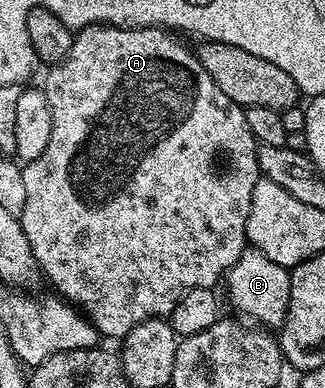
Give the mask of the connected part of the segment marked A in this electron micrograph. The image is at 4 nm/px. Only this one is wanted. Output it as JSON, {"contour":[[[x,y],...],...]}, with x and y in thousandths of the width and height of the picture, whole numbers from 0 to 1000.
{"contour":[[[274,62],[246,75],[228,90],[206,149],[142,183],[151,188],[138,196],[132,235],[145,273],[157,273],[157,358],[132,397],[65,436],[83,510],[58,564],[83,624],[95,624],[95,655],[108,655],[123,709],[163,729],[160,750],[172,760],[246,796],[314,869],[382,871],[406,845],[428,840],[428,830],[517,817],[575,747],[677,735],[760,634],[754,595],[760,552],[772,541],[772,490],[785,490],[785,469],[806,461],[791,415],[791,358],[772,345],[772,325],[760,325],[754,281],[711,263],[711,253],[662,222],[662,201],[625,180],[603,142],[585,126],[578,134],[542,98],[529,80],[495,67],[357,72],[351,62]]]}

